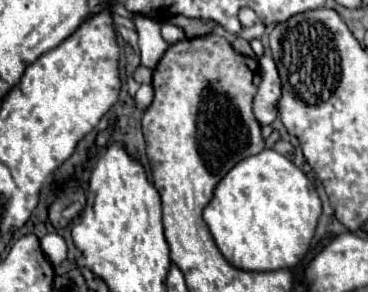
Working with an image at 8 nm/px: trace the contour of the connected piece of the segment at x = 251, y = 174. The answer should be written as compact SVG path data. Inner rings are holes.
M265 148L255 156L237 162L215 186L213 198L203 210L203 218L221 250L221 254L237 268L267 272L295 266L307 252L317 220L321 216L321 200L309 190L309 178L291 160L279 152Z

